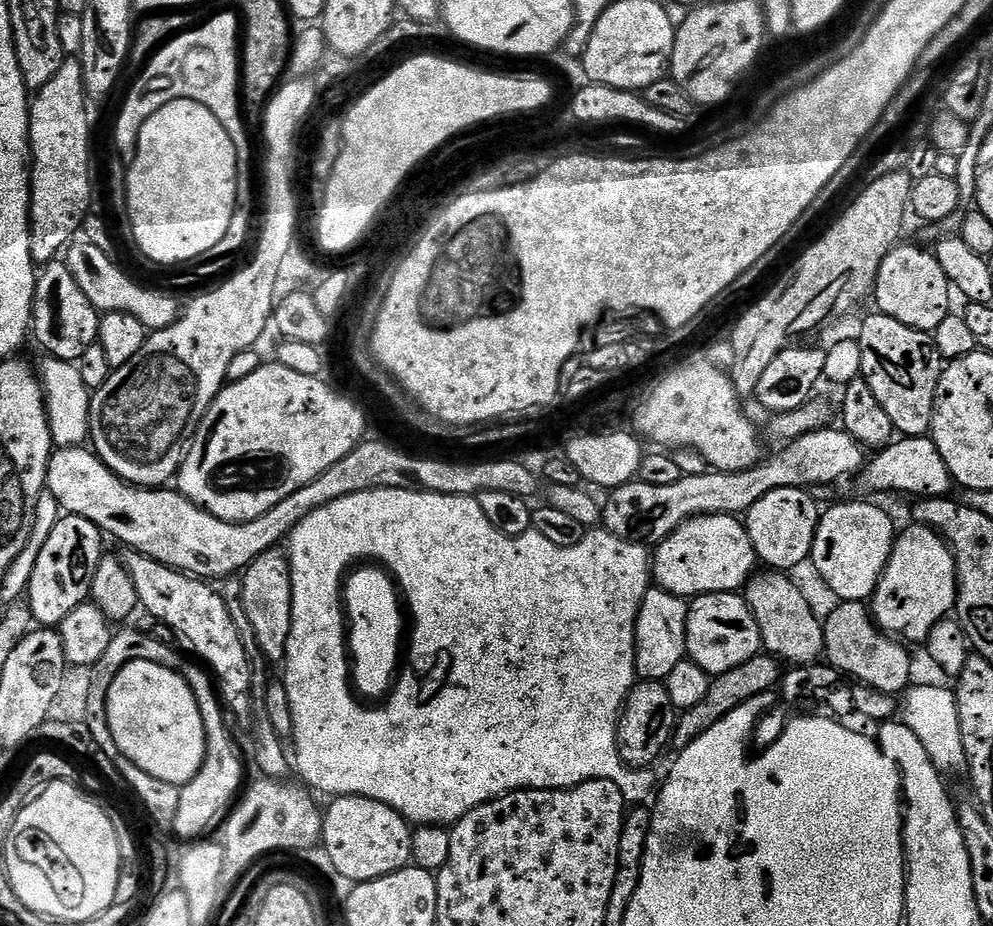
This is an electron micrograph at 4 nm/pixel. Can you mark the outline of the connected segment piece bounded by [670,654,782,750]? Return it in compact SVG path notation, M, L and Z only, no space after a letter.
M761 654L742 662L742 666L734 666L734 670L726 670L722 675L715 677L708 685L706 698L702 698L702 702L698 702L698 706L687 709L679 717L675 733L670 741L671 747L683 750L703 732L710 730L710 726L714 726L714 722L726 718L726 714L730 714L730 710L742 706L748 700L758 700L760 696L771 693L773 691L771 688L775 684L777 687L781 683L780 667L782 667L781 661L775 656Z

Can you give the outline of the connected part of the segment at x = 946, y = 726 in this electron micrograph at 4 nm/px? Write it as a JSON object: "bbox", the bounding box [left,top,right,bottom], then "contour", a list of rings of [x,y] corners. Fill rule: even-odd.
{"bbox":[900,684,968,774],"contour":[[[924,684],[911,685],[903,695],[900,706],[901,721],[922,742],[932,765],[942,774],[952,770],[967,769],[968,760],[965,758],[965,747],[962,743],[961,723],[958,722],[958,708],[955,691],[942,686]],[[904,699],[904,700],[903,700]]]}

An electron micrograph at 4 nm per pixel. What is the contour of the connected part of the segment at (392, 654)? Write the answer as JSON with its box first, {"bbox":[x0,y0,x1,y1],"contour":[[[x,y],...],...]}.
{"bbox":[342,566,406,698],"contour":[[[360,566],[347,577],[343,585],[342,604],[346,609],[347,627],[353,633],[360,687],[368,698],[387,697],[398,672],[396,663],[399,660],[401,663],[402,660],[400,639],[403,636],[405,639],[406,636],[406,612],[402,607],[402,593],[395,579],[383,567]]]}

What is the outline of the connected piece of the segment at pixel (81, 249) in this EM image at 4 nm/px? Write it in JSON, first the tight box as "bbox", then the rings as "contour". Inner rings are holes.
{"bbox":[66,239,182,330],"contour":[[[81,239],[73,242],[66,249],[66,263],[70,274],[74,274],[74,282],[86,294],[88,302],[96,307],[97,313],[107,314],[109,312],[121,312],[130,314],[138,318],[145,328],[155,330],[158,328],[168,328],[175,324],[180,318],[182,311],[181,301],[176,301],[167,291],[155,292],[152,288],[143,288],[140,284],[135,284],[118,265],[112,261],[113,257],[109,253],[98,250],[90,241]]]}

